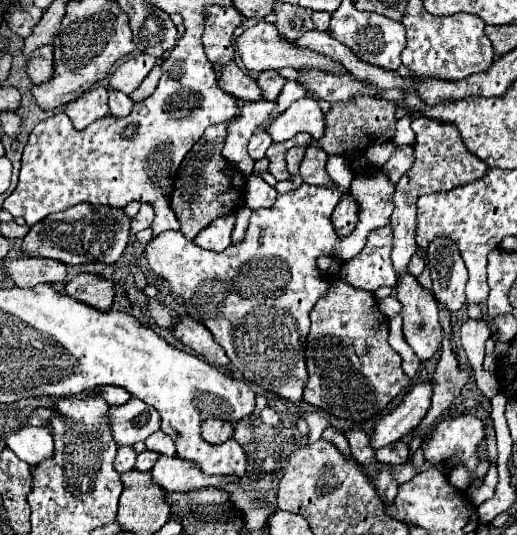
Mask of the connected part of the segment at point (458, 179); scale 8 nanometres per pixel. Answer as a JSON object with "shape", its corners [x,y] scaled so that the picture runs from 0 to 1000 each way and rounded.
{"shape":[[[797,221],[797,243],[805,247],[805,299],[797,314],[770,336],[766,359],[762,359],[762,396],[758,396],[758,426],[762,426],[762,464],[758,464],[758,493],[766,505],[766,516],[778,520],[789,508],[793,479],[809,467],[805,460],[805,374],[820,363],[874,355],[890,344],[909,344],[940,329],[944,307],[936,307],[928,295],[913,292],[913,284],[897,273],[890,247],[874,232],[855,232],[836,221]]]}

